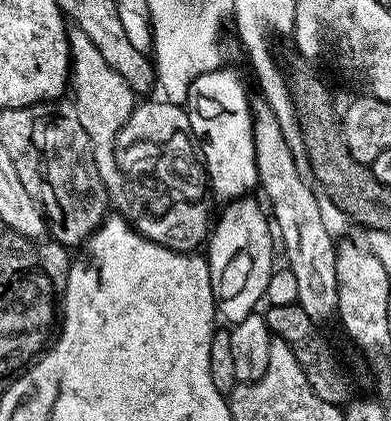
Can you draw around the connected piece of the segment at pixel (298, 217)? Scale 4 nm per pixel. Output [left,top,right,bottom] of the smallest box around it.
[251,100,339,324]

